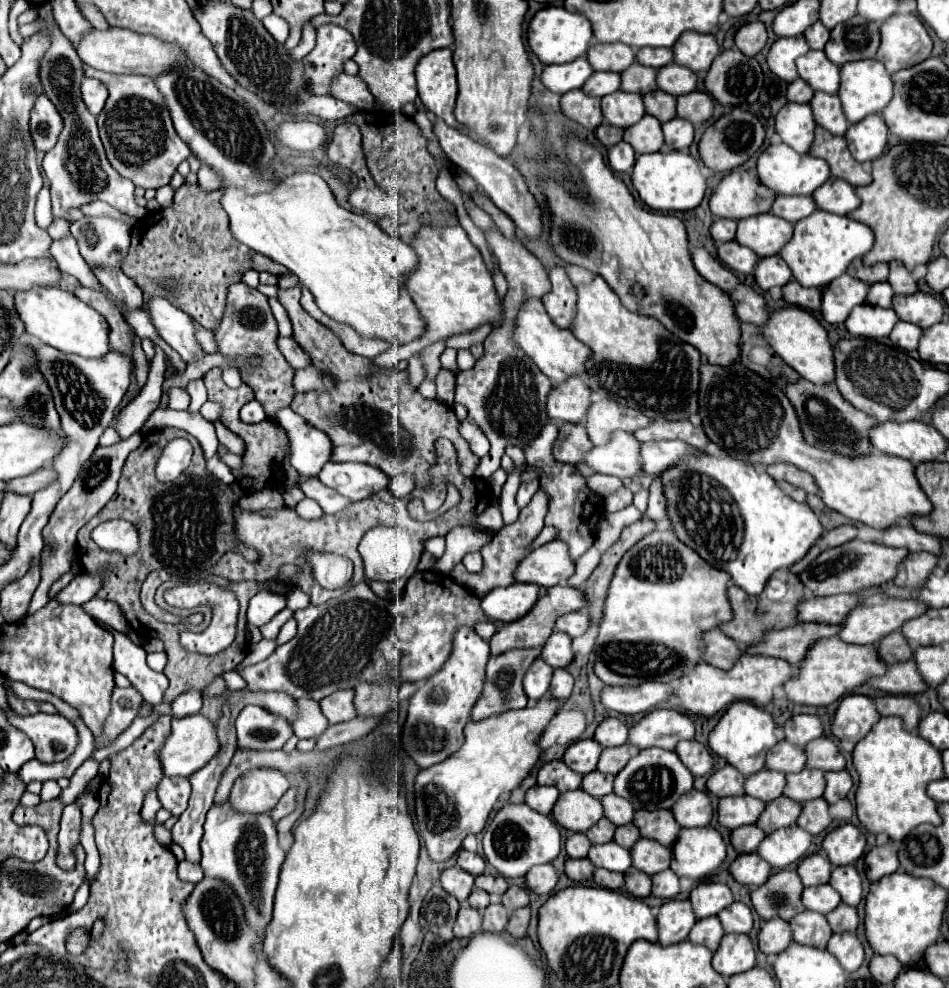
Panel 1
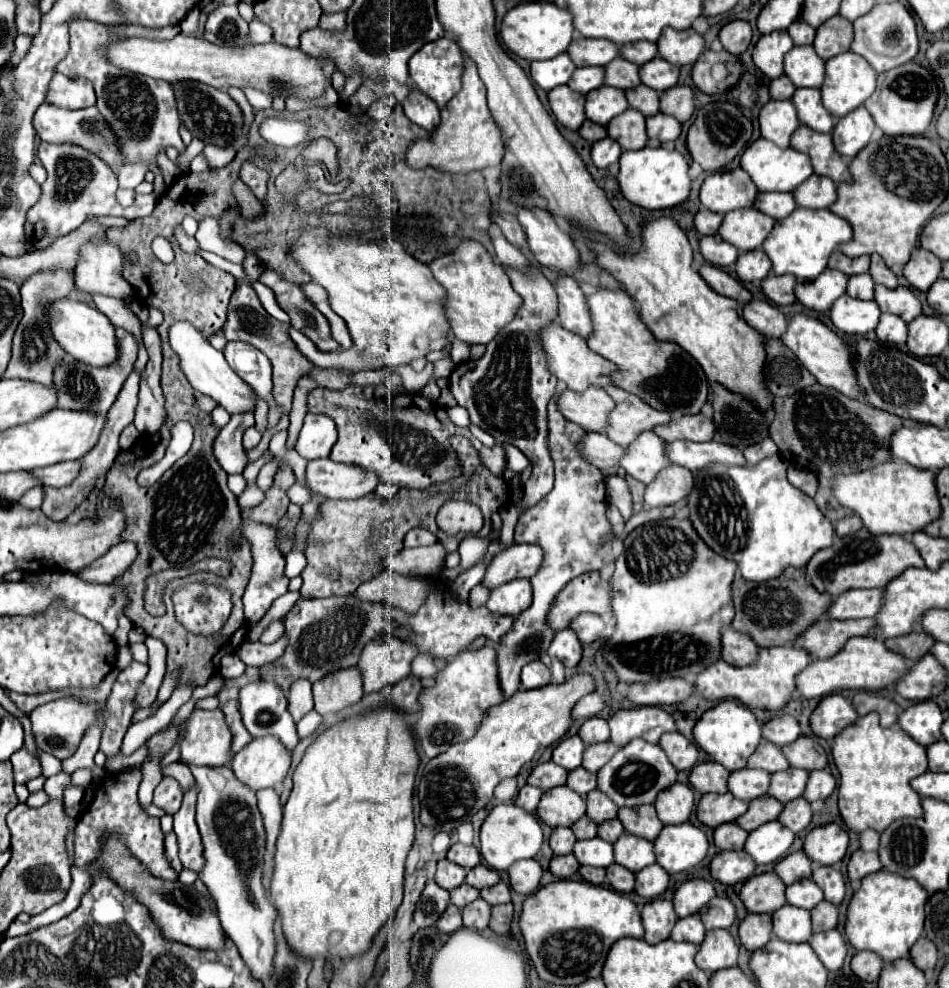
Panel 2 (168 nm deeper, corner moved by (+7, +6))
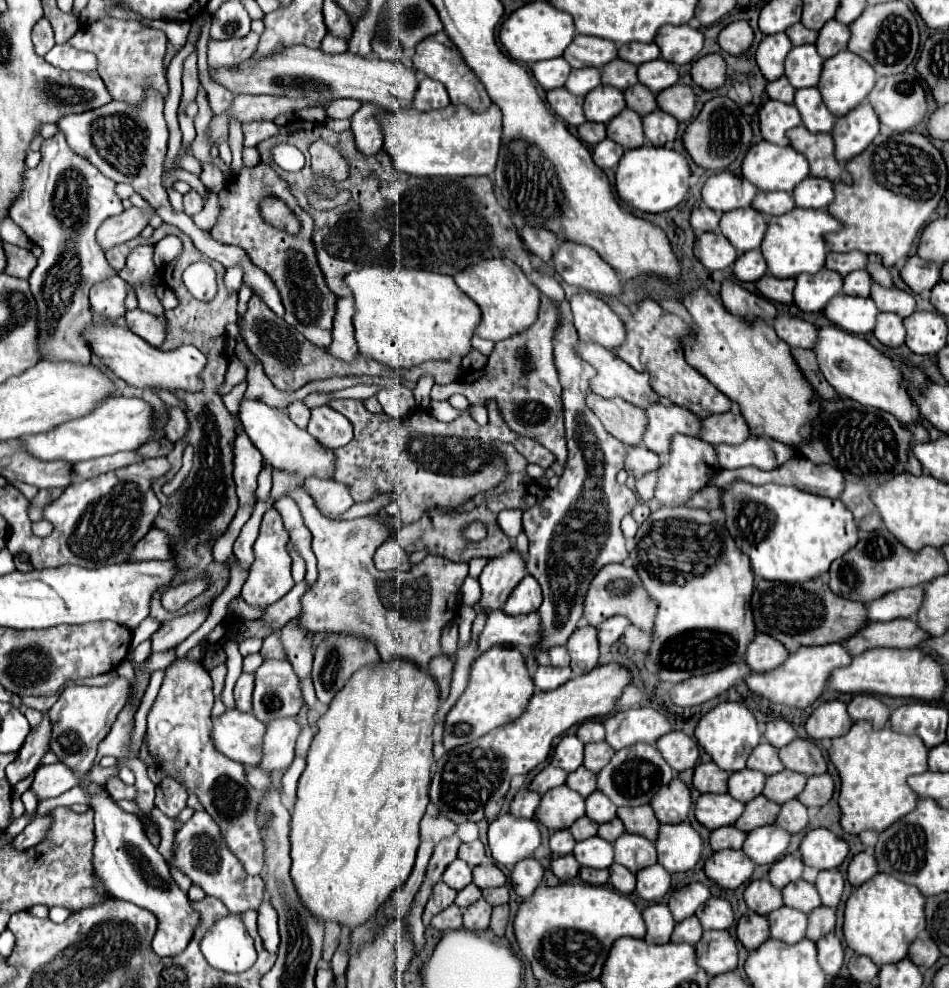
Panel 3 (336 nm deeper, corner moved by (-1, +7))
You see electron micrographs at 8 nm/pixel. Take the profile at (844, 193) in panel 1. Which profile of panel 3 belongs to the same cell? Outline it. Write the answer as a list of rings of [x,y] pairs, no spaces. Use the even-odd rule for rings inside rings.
[[[807,177],[793,189],[793,199],[797,199],[797,207],[807,209],[825,209],[833,201],[833,183],[819,179],[819,177]]]

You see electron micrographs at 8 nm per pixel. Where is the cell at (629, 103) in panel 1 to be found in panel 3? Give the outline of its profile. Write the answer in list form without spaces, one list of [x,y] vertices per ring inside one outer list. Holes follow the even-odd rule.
[[[599,85],[589,95],[585,95],[583,113],[593,123],[609,123],[617,113],[625,109],[623,91],[609,85]]]

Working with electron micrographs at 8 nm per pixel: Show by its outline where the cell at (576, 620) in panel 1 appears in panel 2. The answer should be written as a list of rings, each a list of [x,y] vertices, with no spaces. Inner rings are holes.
[[[579,614],[579,618],[573,618],[573,624],[569,624],[575,634],[579,636],[581,642],[593,642],[601,636],[605,624],[601,620],[601,616],[597,614]]]

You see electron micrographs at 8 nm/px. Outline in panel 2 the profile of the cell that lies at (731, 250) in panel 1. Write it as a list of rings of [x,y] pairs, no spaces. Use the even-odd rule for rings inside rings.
[[[715,234],[715,236],[703,236],[699,246],[701,246],[703,258],[707,262],[711,262],[713,266],[725,268],[725,266],[735,264],[737,258],[739,258],[739,250],[733,244],[725,242],[719,234]]]

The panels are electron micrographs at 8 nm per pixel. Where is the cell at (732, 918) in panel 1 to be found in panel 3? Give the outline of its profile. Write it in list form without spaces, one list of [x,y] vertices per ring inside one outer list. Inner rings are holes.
[[[711,897],[701,911],[695,913],[705,931],[729,929],[733,925],[733,909],[725,899]]]

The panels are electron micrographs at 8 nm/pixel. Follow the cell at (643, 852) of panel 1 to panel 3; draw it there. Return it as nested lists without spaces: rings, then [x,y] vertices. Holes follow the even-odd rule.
[[[623,833],[615,841],[613,849],[615,849],[615,863],[625,865],[631,873],[637,873],[637,871],[657,863],[655,845],[641,835]]]

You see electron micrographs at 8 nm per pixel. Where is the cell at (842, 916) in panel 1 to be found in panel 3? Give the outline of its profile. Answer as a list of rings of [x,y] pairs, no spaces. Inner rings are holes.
[[[817,907],[813,909],[809,915],[809,925],[807,925],[807,939],[817,941],[819,937],[823,937],[825,933],[831,933],[835,927],[835,909],[829,907]]]

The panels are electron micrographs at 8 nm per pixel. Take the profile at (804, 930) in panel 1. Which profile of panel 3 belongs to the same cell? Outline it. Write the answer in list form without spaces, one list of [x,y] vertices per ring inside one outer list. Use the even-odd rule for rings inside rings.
[[[781,907],[769,913],[767,919],[769,919],[769,935],[773,939],[781,939],[785,943],[799,943],[805,937],[807,915],[797,909]]]

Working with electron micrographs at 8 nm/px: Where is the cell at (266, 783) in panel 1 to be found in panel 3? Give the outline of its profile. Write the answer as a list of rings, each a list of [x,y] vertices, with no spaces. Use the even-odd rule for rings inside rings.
[[[281,717],[267,725],[267,733],[263,739],[263,761],[259,767],[267,773],[281,769],[285,771],[293,761],[295,741],[301,733],[301,725],[297,717]]]

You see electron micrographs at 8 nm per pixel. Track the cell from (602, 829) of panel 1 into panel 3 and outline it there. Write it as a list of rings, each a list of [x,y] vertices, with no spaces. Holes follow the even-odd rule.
[[[581,817],[581,819],[577,819],[577,821],[569,827],[569,831],[571,831],[571,835],[575,837],[575,841],[585,841],[585,839],[597,835],[597,827],[599,827],[599,825],[593,823],[589,817]]]

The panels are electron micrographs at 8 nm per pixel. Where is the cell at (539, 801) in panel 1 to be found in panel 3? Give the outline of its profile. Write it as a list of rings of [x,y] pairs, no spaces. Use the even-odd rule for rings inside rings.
[[[521,789],[517,795],[515,795],[515,799],[511,801],[511,813],[515,815],[515,817],[533,817],[535,815],[535,809],[537,809],[537,805],[539,805],[539,801],[541,801],[541,797],[537,795],[537,793],[533,793],[533,791],[529,791],[529,789]]]

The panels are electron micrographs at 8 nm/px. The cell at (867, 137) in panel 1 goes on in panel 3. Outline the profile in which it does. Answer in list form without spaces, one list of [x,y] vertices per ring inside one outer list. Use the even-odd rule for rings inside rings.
[[[863,101],[857,109],[849,111],[845,117],[837,119],[837,125],[831,131],[835,141],[835,153],[841,163],[857,157],[879,133],[879,119],[873,107]]]

